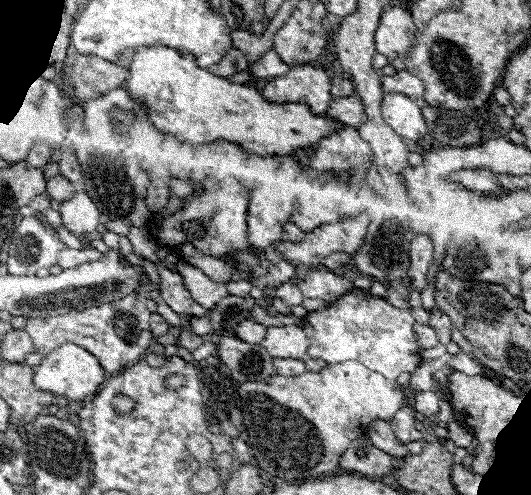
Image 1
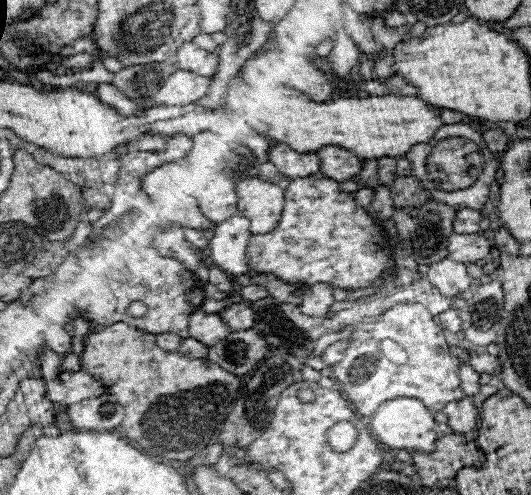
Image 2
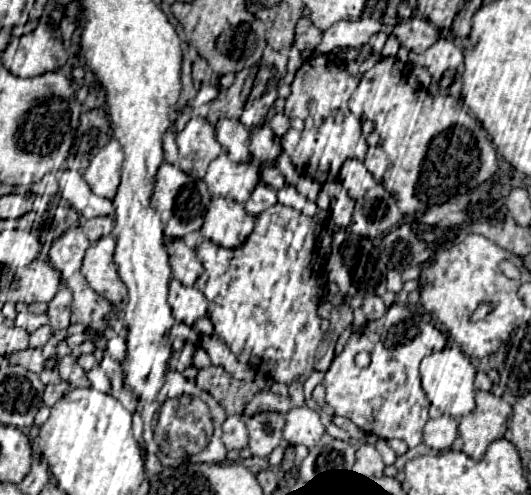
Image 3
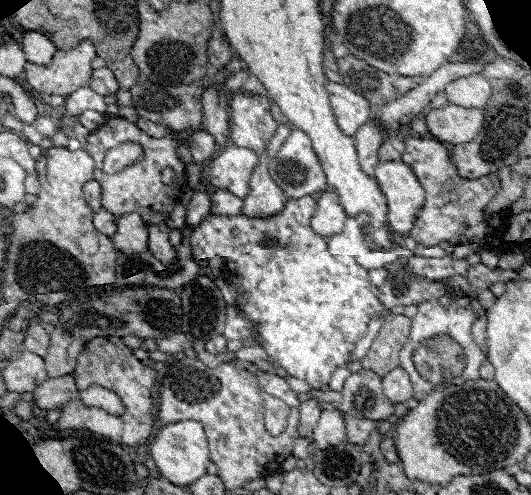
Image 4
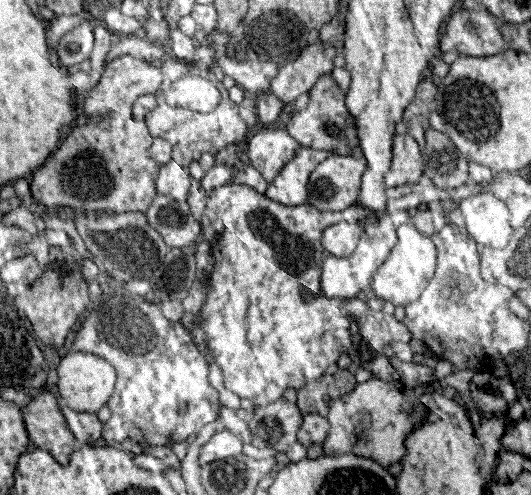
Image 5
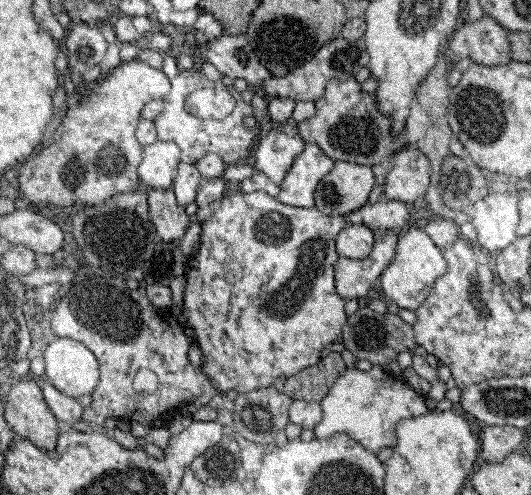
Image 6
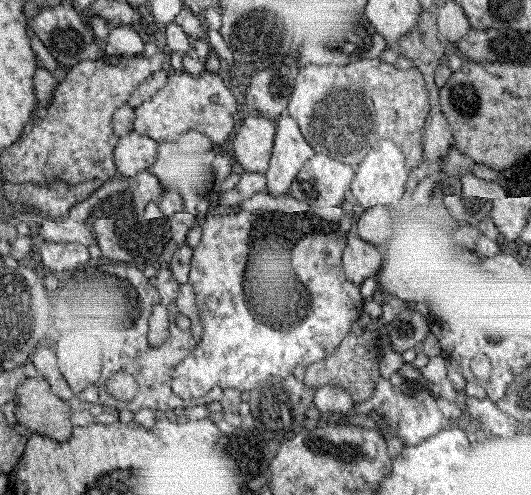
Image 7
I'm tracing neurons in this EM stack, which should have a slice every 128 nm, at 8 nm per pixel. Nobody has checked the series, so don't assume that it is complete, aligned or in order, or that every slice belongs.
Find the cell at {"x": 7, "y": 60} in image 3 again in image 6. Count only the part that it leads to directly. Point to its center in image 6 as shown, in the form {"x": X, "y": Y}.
{"x": 486, "y": 42}

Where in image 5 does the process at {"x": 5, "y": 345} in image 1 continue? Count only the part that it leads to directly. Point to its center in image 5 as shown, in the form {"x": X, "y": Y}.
{"x": 86, "y": 427}

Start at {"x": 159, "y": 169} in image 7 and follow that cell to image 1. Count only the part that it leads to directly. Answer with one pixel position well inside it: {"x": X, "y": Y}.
{"x": 246, "y": 329}

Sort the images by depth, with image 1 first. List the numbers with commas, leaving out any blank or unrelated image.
1, 2, 3, 4, 5, 6, 7

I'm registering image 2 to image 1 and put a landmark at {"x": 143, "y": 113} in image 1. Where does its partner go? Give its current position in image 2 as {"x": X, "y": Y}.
{"x": 439, "y": 151}

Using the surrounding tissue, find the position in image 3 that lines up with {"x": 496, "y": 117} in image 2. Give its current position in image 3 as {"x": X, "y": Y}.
{"x": 135, "y": 468}

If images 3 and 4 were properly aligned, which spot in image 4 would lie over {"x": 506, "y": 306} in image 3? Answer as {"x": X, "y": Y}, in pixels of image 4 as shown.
{"x": 100, "y": 416}

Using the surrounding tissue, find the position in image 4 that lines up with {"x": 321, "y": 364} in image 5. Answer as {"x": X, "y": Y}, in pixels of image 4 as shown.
{"x": 372, "y": 316}

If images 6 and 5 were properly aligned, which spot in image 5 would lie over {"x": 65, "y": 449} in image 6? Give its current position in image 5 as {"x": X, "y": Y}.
{"x": 76, "y": 459}

